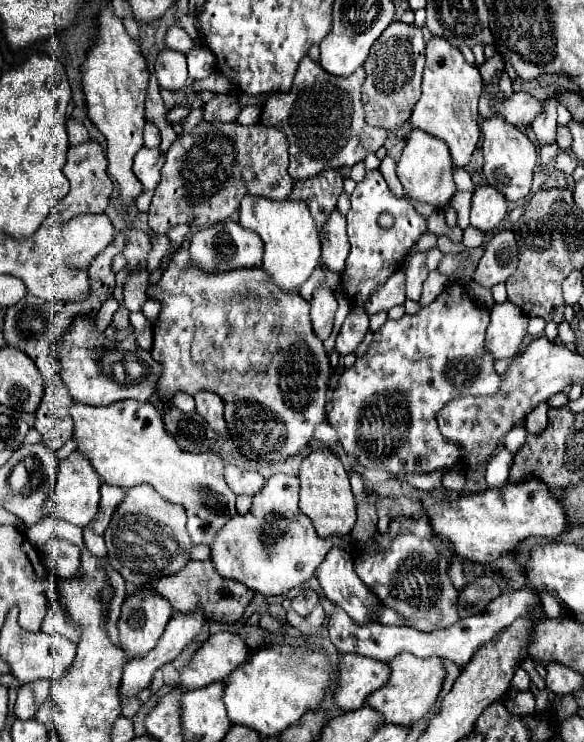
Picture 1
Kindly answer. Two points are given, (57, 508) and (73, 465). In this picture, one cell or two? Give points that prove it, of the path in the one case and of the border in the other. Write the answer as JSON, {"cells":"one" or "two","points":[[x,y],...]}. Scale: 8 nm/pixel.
{"cells":"one","points":[[68,476]]}

